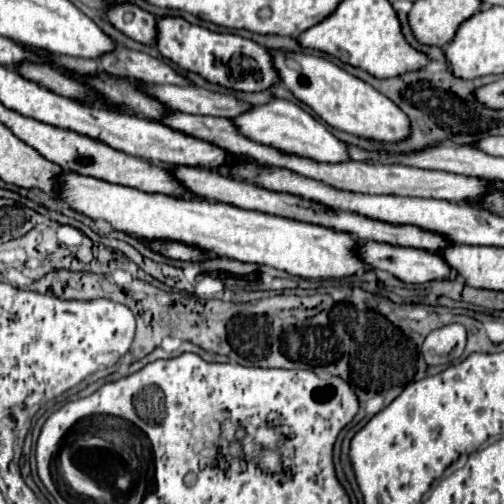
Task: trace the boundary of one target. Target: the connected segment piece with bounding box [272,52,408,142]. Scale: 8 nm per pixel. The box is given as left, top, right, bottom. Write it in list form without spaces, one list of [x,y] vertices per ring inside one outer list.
[[[290,52],[290,56],[298,62],[298,68],[294,70],[288,68],[286,58],[276,60],[276,56],[272,56],[278,82],[282,82],[300,102],[310,106],[326,124],[354,136],[374,138],[378,142],[398,142],[408,136],[408,118],[404,118],[404,112],[394,102],[388,102],[388,98],[384,98],[370,84],[348,74],[326,58],[296,52]]]

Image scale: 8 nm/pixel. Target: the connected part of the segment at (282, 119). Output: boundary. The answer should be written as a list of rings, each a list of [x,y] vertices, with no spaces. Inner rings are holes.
[[[272,100],[272,102],[264,104],[264,106],[254,106],[248,114],[236,116],[234,122],[236,122],[236,128],[244,136],[248,136],[248,138],[252,138],[252,140],[256,140],[260,144],[276,146],[282,152],[308,156],[308,158],[314,158],[318,162],[342,162],[342,160],[348,160],[348,152],[344,150],[344,142],[334,138],[318,120],[314,120],[308,112],[304,112],[294,102]]]

